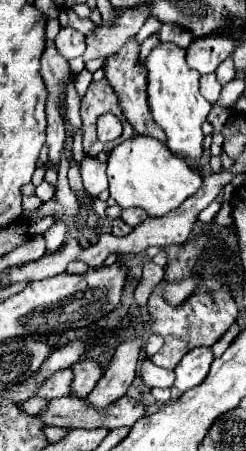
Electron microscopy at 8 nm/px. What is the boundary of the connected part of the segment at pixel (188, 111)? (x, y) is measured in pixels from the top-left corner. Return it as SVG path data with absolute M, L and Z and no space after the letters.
M160 43L152 49L152 53L146 57L148 67L148 103L154 121L164 129L166 133L166 147L178 155L184 157L190 167L194 167L202 155L204 155L204 133L202 123L206 121L212 105L200 97L198 91L198 79L200 73L190 69L184 61L184 49L180 49L174 43Z

